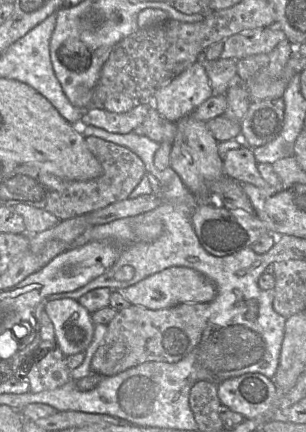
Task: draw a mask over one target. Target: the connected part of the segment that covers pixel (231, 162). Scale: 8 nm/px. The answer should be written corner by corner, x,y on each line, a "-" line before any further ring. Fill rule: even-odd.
244,146
239,149
232,149
221,158
226,177
241,184
250,183
256,187
269,186
259,173
258,163
252,148

